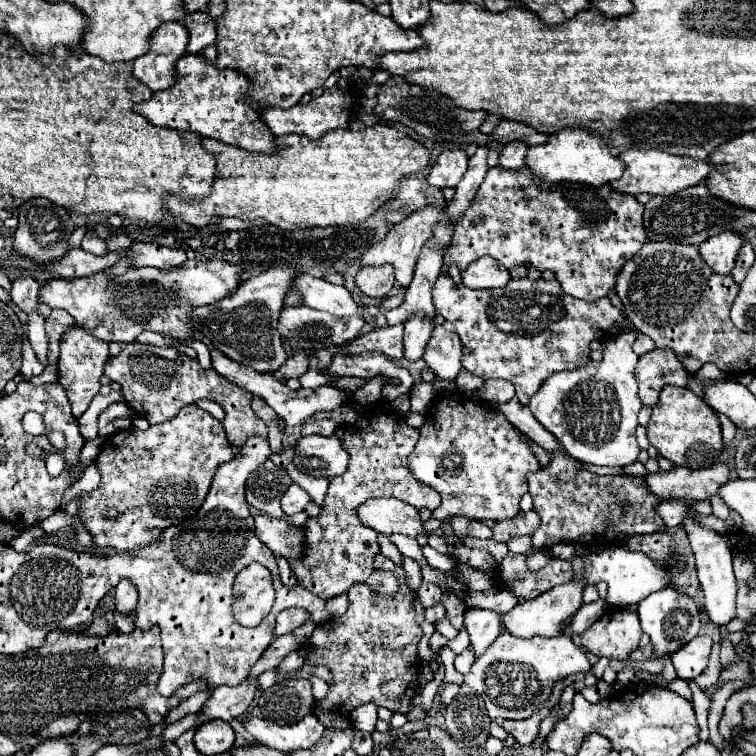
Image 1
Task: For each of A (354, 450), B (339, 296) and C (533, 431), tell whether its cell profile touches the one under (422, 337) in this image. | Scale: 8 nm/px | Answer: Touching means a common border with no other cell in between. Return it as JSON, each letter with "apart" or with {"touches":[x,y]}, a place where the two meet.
{"A":"apart","B":"apart","C":"apart"}

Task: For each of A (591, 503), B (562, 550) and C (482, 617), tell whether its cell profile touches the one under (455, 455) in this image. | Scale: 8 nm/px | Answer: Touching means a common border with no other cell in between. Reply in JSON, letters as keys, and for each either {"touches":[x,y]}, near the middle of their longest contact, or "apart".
{"A":{"touches":[527,478]},"B":"apart","C":"apart"}

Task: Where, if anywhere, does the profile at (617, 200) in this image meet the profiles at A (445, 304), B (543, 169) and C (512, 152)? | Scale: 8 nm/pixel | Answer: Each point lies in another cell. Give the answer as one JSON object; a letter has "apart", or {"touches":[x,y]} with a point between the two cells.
{"A":{"touches":[574,296]},"B":{"touches":[562,182]},"C":{"touches":[509,169]}}

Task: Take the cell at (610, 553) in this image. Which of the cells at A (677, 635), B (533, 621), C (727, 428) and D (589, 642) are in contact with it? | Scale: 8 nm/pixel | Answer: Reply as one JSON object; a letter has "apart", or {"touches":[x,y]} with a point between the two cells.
{"A":{"touches":[650,594]},"B":{"touches":[580,576]},"C":"apart","D":{"touches":[616,606]}}

